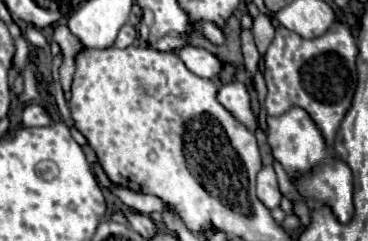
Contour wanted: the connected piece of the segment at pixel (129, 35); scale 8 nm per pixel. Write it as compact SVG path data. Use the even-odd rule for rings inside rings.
M126 24L126 26L122 26L122 30L120 30L118 38L116 38L116 46L118 48L128 48L134 40L136 40L136 28Z

